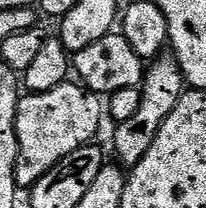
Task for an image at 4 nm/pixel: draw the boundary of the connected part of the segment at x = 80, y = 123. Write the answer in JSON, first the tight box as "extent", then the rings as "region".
{"extent":[17,81,103,189],"region":[[[73,81],[60,83],[47,93],[22,94],[17,100],[18,188],[32,189],[67,153],[92,144],[101,127],[101,115],[103,119],[102,100]]]}

